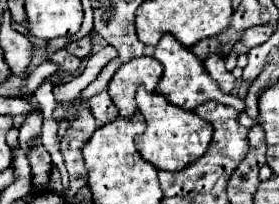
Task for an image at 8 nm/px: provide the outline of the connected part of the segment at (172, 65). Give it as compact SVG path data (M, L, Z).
M165 33L161 37L161 41L155 45L155 55L153 55L161 65L163 65L163 77L157 85L157 93L163 93L165 97L169 97L169 101L173 105L179 105L183 109L195 109L197 105L201 105L203 101L215 99L223 105L229 105L237 111L245 109L245 101L239 99L237 95L225 95L221 93L221 89L217 87L217 83L207 75L203 61L199 57L195 57L193 53L189 53L189 49L185 49L185 45L181 45L171 33Z

